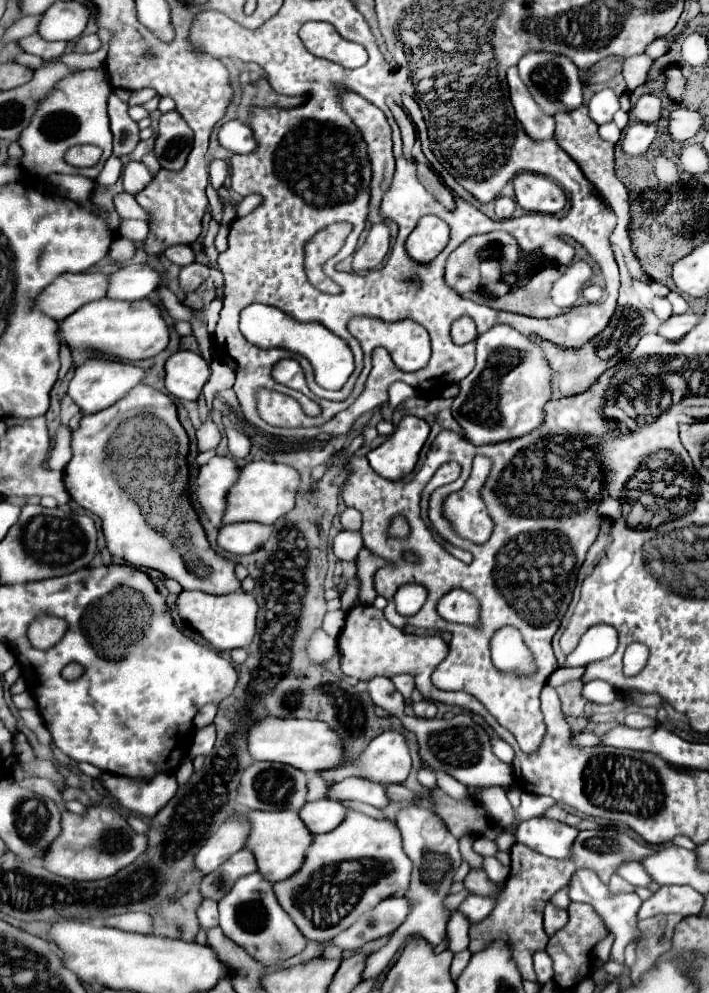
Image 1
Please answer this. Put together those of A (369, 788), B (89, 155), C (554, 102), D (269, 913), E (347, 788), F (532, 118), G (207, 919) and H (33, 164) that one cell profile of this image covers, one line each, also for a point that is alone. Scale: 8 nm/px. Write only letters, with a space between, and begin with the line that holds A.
A E
B
C
D
F
G
H

